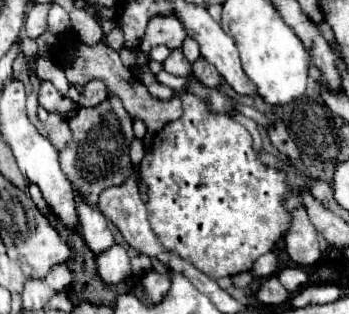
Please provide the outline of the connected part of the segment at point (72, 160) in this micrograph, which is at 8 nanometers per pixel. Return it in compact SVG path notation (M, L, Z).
M111 95L97 107L81 107L79 115L69 119L73 139L69 147L59 153L63 173L71 179L73 187L81 187L81 191L85 191L85 197L89 199L89 203L93 203L93 207L97 205L101 191L125 183L131 175L129 145L133 141L133 121L129 121L125 113L119 113L117 105L119 99Z

